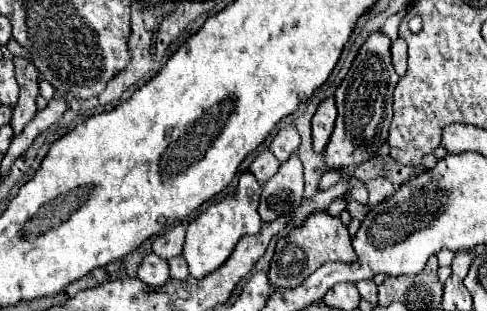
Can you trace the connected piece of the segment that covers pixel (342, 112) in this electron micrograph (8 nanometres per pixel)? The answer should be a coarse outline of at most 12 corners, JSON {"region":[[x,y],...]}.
{"region":[[382,31],[336,89],[330,169],[374,159],[400,77]]}

